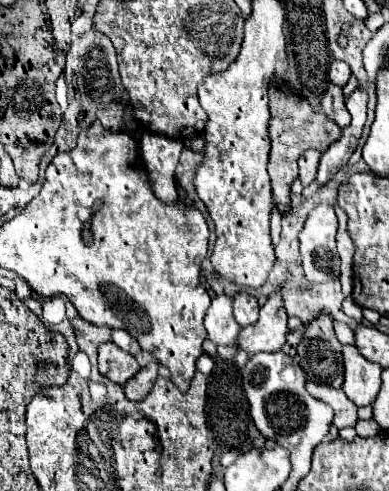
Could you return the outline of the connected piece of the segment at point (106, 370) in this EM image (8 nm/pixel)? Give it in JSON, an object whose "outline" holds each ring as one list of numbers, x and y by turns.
{"outline":[[106,342,98,348,98,370,112,382,126,384,140,366,132,354,120,350,114,342]]}

